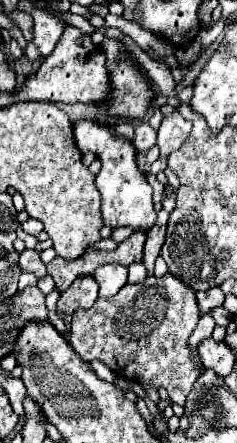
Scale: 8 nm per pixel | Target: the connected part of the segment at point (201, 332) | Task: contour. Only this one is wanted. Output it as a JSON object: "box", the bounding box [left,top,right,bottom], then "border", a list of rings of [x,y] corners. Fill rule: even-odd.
{"box":[190,315,216,353],"border":[[[202,315],[202,317],[200,317],[200,321],[198,321],[198,325],[196,325],[196,329],[194,329],[192,337],[190,337],[190,347],[192,347],[194,353],[196,353],[196,347],[198,347],[198,343],[200,343],[202,339],[212,337],[214,327],[216,327],[216,323],[214,323],[212,315]]]}

